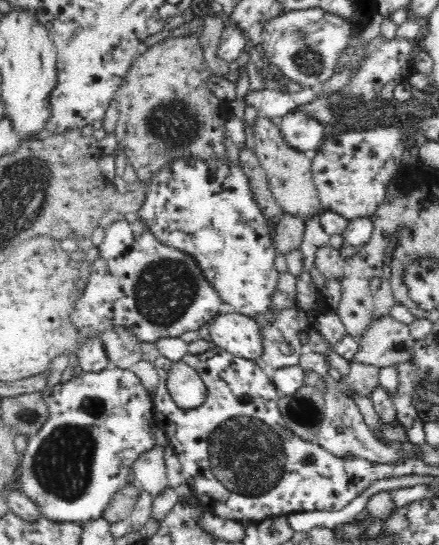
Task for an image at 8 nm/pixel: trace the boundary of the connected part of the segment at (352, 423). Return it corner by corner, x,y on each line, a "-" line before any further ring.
305,349
300,357
300,363
298,363
298,365
303,370
312,370
319,374
327,383
327,389
323,392
325,400
324,420
320,425
320,429
317,431
316,439
312,441
312,443
322,447
322,449
337,457
353,456
356,458
363,458
376,465
400,463
400,461
404,461
404,459
409,459
402,453
399,445
382,445
374,438
372,432
370,432
369,428
365,425
364,417
362,413
360,413
360,409
353,398
348,394
342,394
337,388
337,380
328,376
328,361
323,359
323,355
316,355

